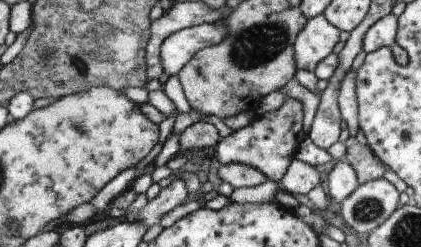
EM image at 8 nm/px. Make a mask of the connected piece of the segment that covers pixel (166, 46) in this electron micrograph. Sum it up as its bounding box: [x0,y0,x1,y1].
[160,22,226,78]

